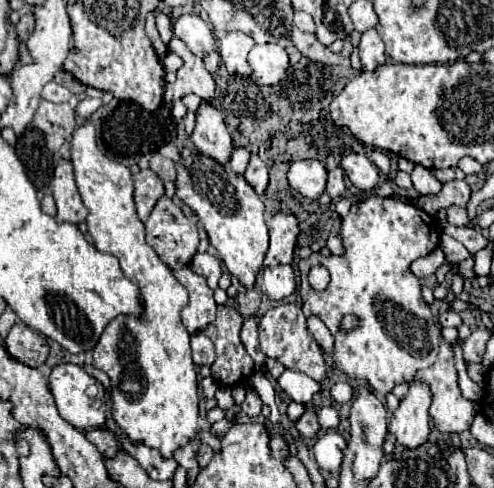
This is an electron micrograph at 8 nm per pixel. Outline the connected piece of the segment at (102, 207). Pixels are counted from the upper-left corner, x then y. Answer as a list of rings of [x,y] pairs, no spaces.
[[[85,122],[77,128],[71,140],[71,164],[75,168],[75,180],[79,194],[83,198],[83,204],[89,210],[87,216],[87,228],[93,238],[93,244],[99,252],[113,254],[119,258],[123,274],[139,288],[141,300],[143,300],[143,312],[139,316],[123,316],[119,314],[113,318],[95,348],[93,354],[93,366],[103,370],[111,378],[111,402],[113,402],[113,418],[119,424],[121,432],[129,434],[133,442],[143,442],[151,448],[157,448],[165,458],[173,456],[173,450],[187,444],[195,438],[199,430],[199,398],[197,398],[197,372],[195,364],[191,360],[191,348],[189,348],[189,332],[181,324],[179,312],[183,306],[187,306],[187,290],[185,286],[173,276],[173,272],[159,260],[155,250],[147,246],[145,242],[145,226],[139,222],[135,214],[135,202],[133,202],[133,178],[131,170],[123,164],[115,162],[113,158],[99,152],[95,144],[95,126],[91,122]]]

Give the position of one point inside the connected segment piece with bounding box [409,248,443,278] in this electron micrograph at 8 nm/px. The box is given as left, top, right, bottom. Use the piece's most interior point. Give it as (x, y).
(424, 267)

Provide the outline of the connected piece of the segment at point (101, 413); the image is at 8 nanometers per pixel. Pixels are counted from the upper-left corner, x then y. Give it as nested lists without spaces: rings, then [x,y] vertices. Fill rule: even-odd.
[[[59,364],[53,368],[51,376],[49,376],[49,388],[53,392],[57,410],[61,414],[61,418],[65,418],[67,422],[71,422],[77,430],[91,430],[91,428],[103,428],[105,420],[107,420],[106,407],[106,390],[95,380],[93,376],[89,376],[83,366],[77,364]]]

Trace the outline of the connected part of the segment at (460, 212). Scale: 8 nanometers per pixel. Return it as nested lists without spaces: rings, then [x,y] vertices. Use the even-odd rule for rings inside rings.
[[[459,206],[447,208],[447,220],[449,220],[453,226],[467,226],[467,224],[469,224],[467,210],[465,210],[465,208],[459,208]]]

